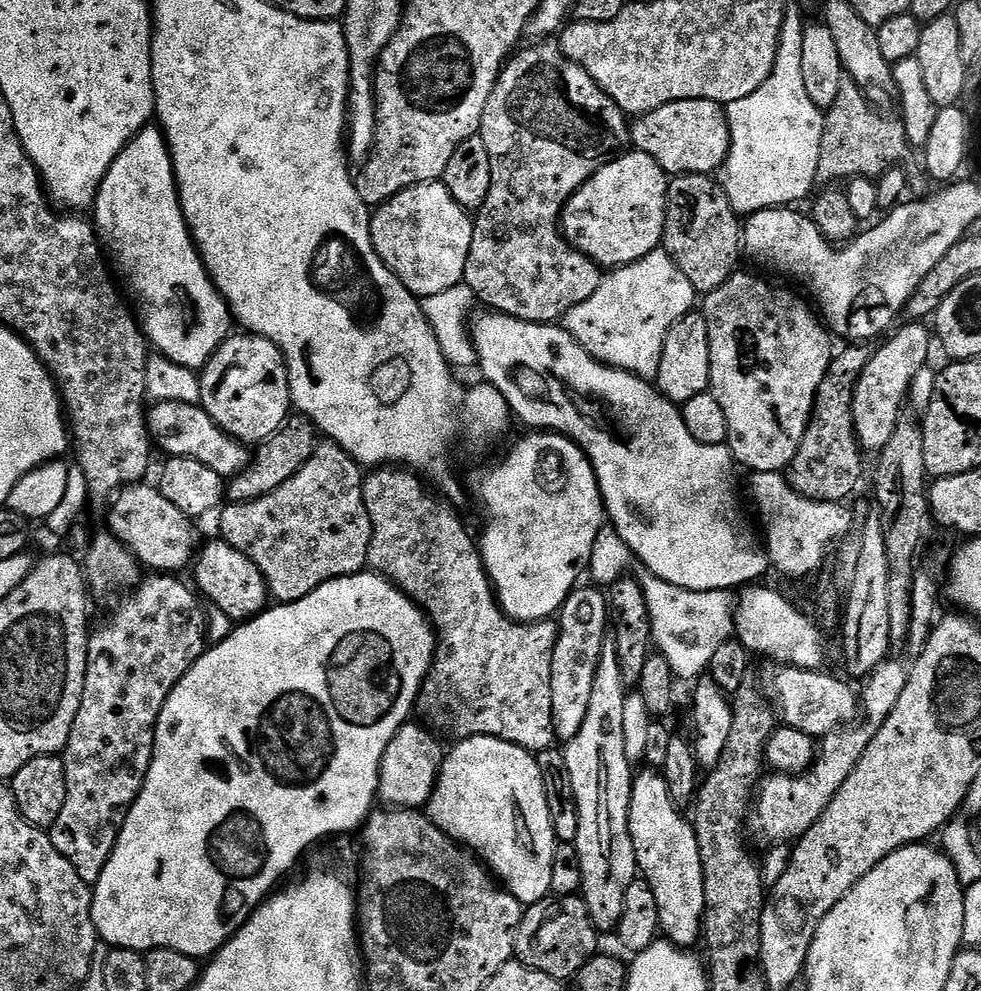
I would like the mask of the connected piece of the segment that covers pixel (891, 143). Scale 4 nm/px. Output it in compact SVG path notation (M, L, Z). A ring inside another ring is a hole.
M844 78L838 96L833 104L824 112L824 129L822 130L822 146L818 154L818 170L816 184L828 186L833 182L847 182L866 178L878 178L883 172L888 172L900 163L900 156L904 156L904 142L906 130L899 119L891 120L888 114L877 108L866 95L865 89L860 88L853 80Z

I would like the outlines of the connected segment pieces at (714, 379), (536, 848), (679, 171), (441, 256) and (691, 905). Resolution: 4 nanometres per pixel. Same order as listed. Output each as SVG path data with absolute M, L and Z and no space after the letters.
M745 270L733 272L732 277L718 290L707 293L703 297L702 311L706 318L706 326L710 330L710 391L712 396L722 406L722 414L726 414L726 426L728 427L728 449L732 452L732 458L741 469L748 468L753 472L784 472L788 463L798 454L798 446L808 429L808 420L812 417L812 407L818 394L818 386L822 386L822 378L826 378L828 367L834 355L834 347L828 341L830 332L822 323L821 317L814 311L813 305L807 299L799 300L792 292L784 288L775 288L767 284L760 276L751 276Z
M475 736L453 743L451 747L452 753L443 757L436 785L426 805L428 819L473 857L483 861L489 873L518 903L527 906L548 899L552 890L550 870L558 841L550 818L550 806L546 806L542 770L538 770L535 755L517 744L489 736Z
M690 98L658 106L645 116L637 116L630 124L630 144L635 151L650 154L669 177L712 176L719 173L732 148L732 130L728 127L728 114L721 105Z
M443 182L415 184L398 194L394 194L386 203L379 205L371 213L372 245L378 258L417 298L442 294L451 288L461 287L466 270L466 258L470 254L473 217L469 209L458 206Z
M656 770L643 771L635 773L628 815L636 866L650 890L654 890L661 933L677 948L688 950L701 939L704 923L704 871L696 830L680 817L681 809L670 798L663 775Z

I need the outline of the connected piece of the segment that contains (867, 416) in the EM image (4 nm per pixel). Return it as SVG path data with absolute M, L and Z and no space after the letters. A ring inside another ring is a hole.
M908 323L912 324L906 325L905 328L897 327L879 345L881 348L869 355L866 370L860 372L856 383L852 413L854 414L856 438L860 441L860 447L865 453L879 453L880 449L886 446L886 442L890 442L890 434L894 434L894 426L905 411L904 400L906 404L912 391L914 378L918 370L922 370L929 363L928 355L932 352L932 344L934 348L933 333L929 329L928 333L920 325L923 323Z

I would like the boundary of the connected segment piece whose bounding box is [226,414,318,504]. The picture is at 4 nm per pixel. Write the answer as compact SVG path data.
M299 414L289 415L282 428L270 438L260 441L248 467L227 481L227 499L233 504L248 504L278 490L278 486L282 486L286 478L294 478L294 474L298 474L298 470L302 470L302 466L310 462L310 454L314 454L317 443L318 429L312 419Z

